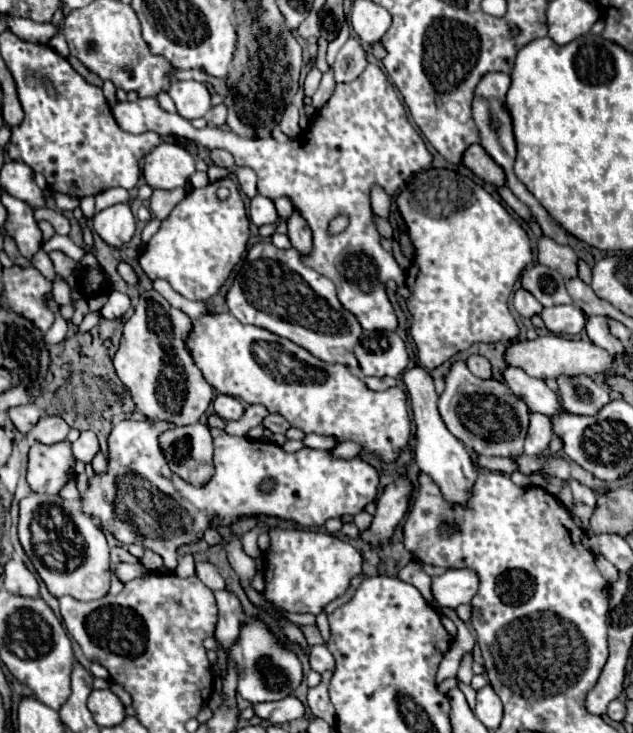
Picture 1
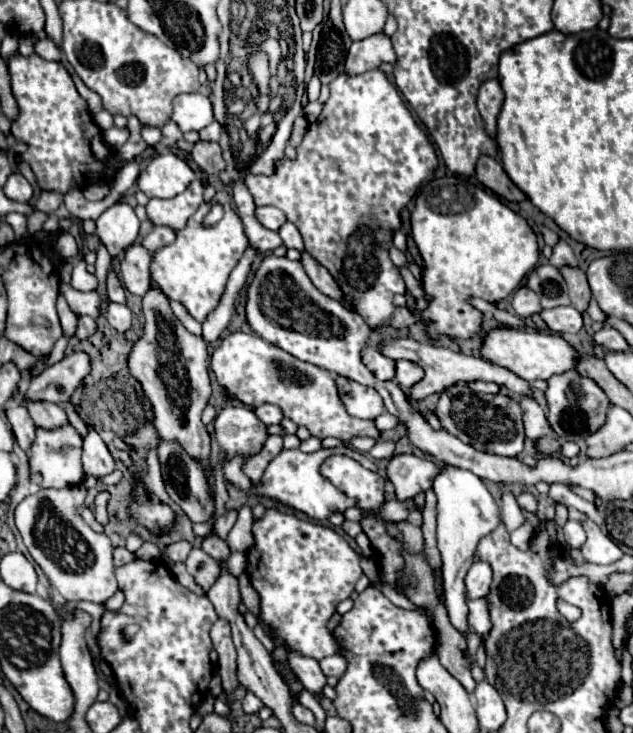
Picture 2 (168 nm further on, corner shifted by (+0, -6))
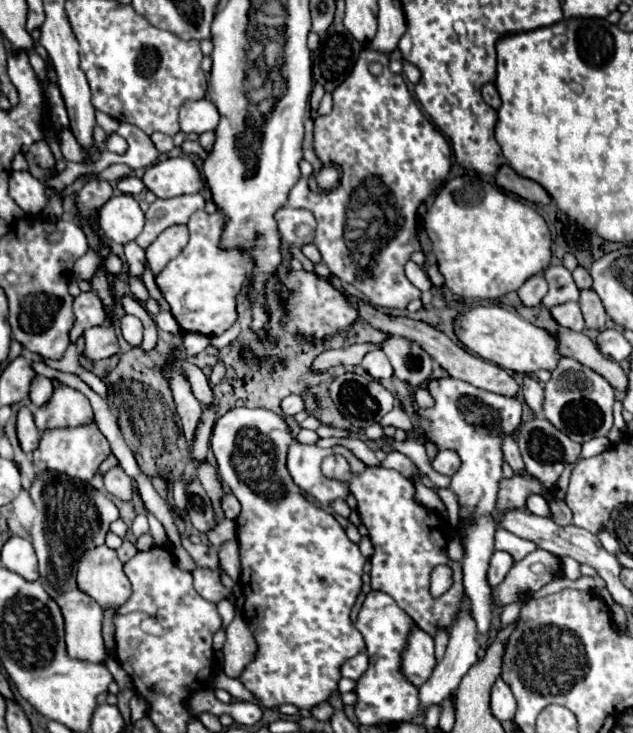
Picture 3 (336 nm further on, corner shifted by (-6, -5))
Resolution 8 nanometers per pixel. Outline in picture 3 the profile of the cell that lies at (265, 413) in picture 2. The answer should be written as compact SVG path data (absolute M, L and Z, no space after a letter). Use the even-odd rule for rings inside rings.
M288 395L288 397L282 399L282 411L284 411L286 415L296 415L296 413L300 413L304 407L306 407L306 403L304 403L302 395Z

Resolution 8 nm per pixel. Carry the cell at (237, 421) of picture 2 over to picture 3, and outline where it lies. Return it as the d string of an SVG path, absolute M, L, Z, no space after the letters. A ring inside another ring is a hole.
M238 407L222 415L212 431L210 447L218 461L218 475L238 497L242 511L236 517L236 539L240 543L240 589L244 595L244 621L256 639L256 655L238 677L264 707L284 703L312 709L338 691L340 667L350 657L364 651L364 639L350 621L350 611L362 591L366 557L358 545L346 537L334 515L308 501L286 471L286 453L292 433L282 415L268 409Z

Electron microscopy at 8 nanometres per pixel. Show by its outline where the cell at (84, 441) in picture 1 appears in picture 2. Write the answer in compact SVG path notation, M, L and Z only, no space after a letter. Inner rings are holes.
M92 428L88 432L88 436L84 438L82 466L84 466L84 472L94 476L94 478L106 476L106 474L110 474L116 468L106 444L102 442L102 438Z

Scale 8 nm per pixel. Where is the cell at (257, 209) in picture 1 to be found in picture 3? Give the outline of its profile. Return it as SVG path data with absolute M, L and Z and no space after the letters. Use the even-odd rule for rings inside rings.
M282 207L276 213L276 221L282 233L282 239L286 243L292 243L294 247L304 247L312 243L314 231L316 231L316 219L308 209Z

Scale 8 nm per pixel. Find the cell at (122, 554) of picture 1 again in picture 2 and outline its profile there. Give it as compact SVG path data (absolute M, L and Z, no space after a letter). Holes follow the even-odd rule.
M114 548L114 564L116 566L124 566L128 562L134 562L136 556L132 552L128 552L126 548Z

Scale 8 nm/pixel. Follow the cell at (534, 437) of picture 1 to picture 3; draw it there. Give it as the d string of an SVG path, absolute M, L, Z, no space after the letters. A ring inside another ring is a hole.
M526 375L524 377L524 397L526 397L526 403L530 405L530 409L534 413L540 413L542 411L542 403L544 403L544 389L542 389L542 383L532 377L532 375Z

